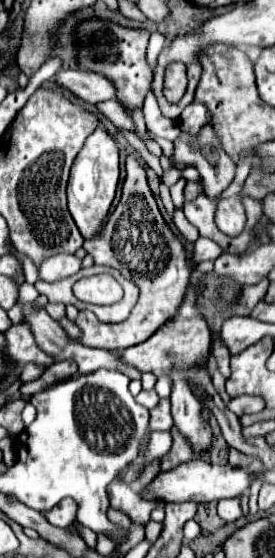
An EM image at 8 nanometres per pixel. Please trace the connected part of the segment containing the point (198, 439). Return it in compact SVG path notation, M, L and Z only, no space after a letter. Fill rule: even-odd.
M173 369L173 389L171 389L171 413L177 429L189 437L193 451L207 451L211 447L211 427L203 423L199 403L193 397L187 377L179 375L179 369Z

